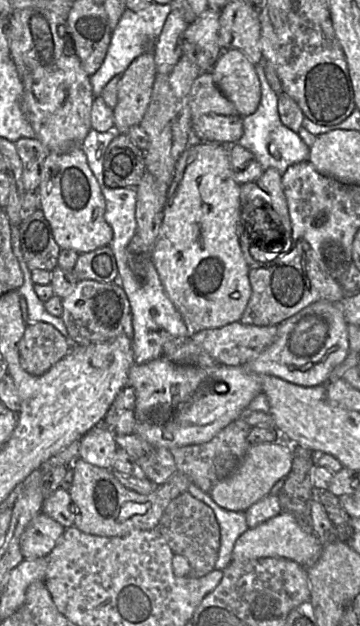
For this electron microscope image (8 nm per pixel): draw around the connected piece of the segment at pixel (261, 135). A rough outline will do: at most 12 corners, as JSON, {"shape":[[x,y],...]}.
{"shape":[[256,64],[261,98],[237,144],[282,175],[309,147],[281,123],[279,95]]}

